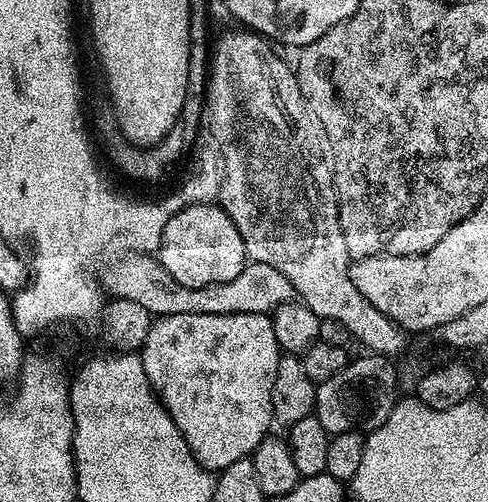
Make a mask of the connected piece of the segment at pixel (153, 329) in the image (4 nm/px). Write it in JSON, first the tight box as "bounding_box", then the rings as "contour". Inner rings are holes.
{"bounding_box":[140,314,280,472],"contour":[[[167,314],[155,317],[150,323],[150,331],[144,340],[140,351],[144,372],[148,376],[150,386],[162,401],[162,407],[172,416],[176,428],[184,436],[190,451],[196,456],[200,465],[208,471],[220,472],[228,468],[228,464],[236,464],[236,460],[250,458],[255,448],[271,433],[270,426],[274,422],[272,412],[272,380],[276,380],[276,364],[280,357],[276,332],[270,314],[177,314],[168,316]]]}

